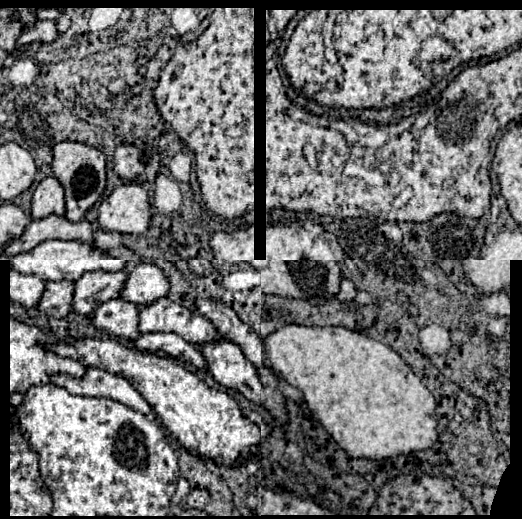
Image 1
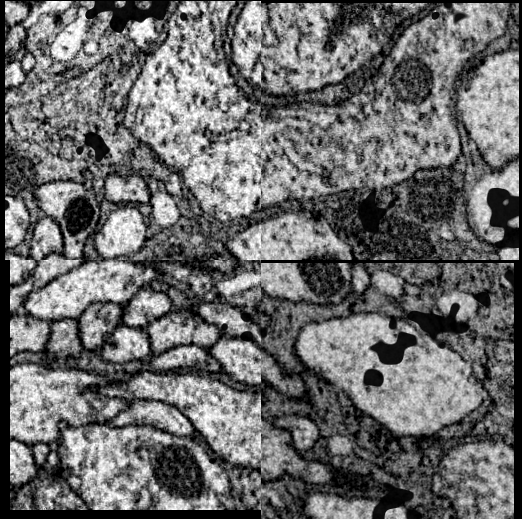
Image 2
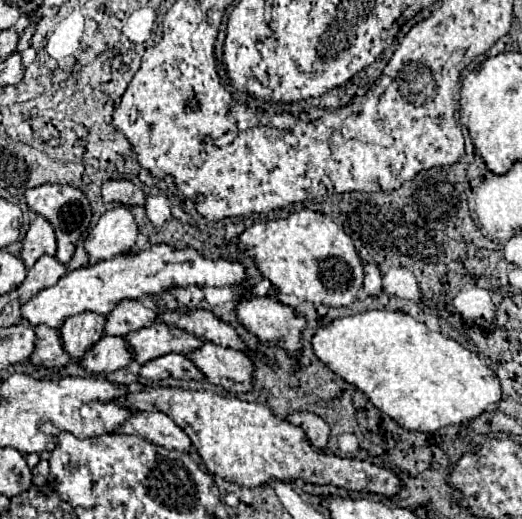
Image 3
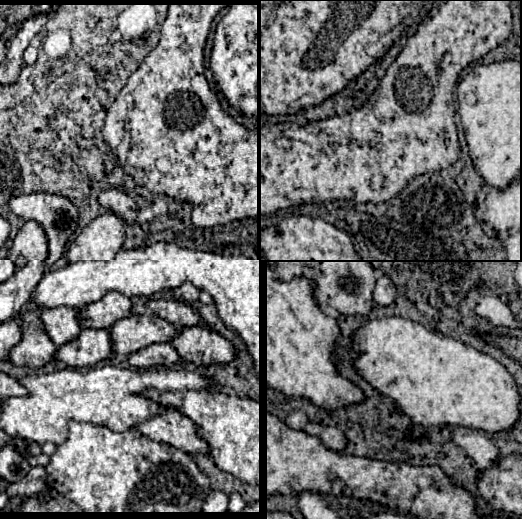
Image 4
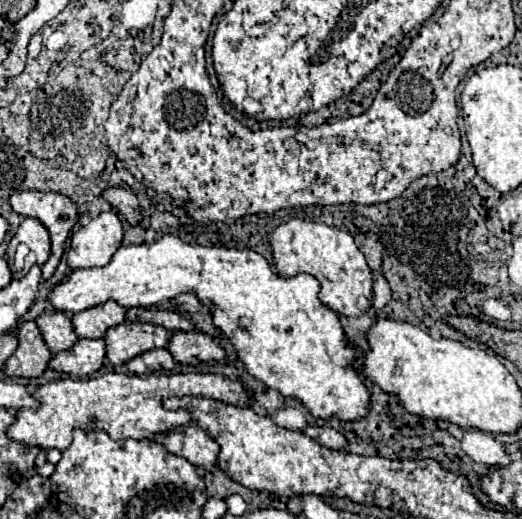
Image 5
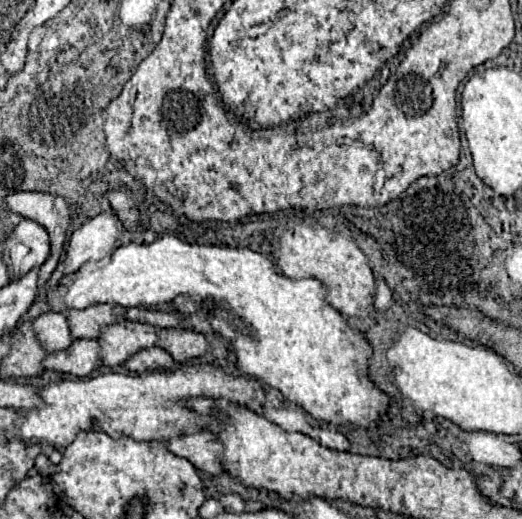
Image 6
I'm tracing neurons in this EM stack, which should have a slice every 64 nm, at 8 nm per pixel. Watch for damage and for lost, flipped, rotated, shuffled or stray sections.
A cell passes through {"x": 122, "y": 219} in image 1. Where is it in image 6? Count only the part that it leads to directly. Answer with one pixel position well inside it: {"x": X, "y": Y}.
{"x": 94, "y": 240}

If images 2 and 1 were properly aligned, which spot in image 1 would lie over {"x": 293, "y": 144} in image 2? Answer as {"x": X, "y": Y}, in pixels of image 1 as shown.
{"x": 326, "y": 162}

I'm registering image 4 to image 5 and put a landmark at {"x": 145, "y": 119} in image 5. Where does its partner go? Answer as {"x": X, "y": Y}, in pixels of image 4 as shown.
{"x": 141, "y": 123}

